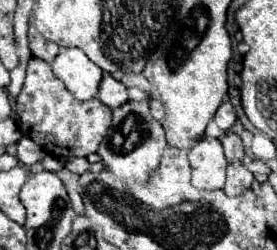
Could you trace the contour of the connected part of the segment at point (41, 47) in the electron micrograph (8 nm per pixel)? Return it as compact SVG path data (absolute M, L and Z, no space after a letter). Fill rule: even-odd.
M29 24L29 48L31 48L33 56L37 56L45 62L51 62L59 52L59 46L55 42L47 40L45 36L41 36L33 24Z

